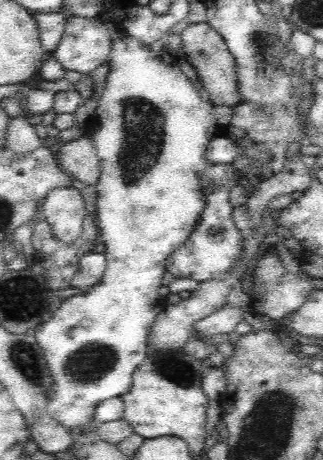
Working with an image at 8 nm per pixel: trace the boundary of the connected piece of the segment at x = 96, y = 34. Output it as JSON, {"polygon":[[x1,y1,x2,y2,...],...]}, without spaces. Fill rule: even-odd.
{"polygon":[[72,16,67,19,64,33,54,49,54,57,67,69,78,71,82,75,91,75,99,66,106,63,108,53,112,49,113,41,108,34,108,28,102,17,88,19,86,17]]}

